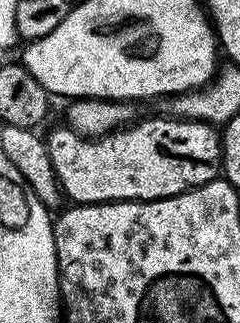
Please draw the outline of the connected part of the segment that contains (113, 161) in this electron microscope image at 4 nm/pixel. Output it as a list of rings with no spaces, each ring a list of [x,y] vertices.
[[[164,117],[137,120],[99,138],[87,138],[68,128],[47,134],[51,164],[55,164],[62,195],[73,204],[150,202],[218,181],[221,174],[218,127],[188,118]]]

